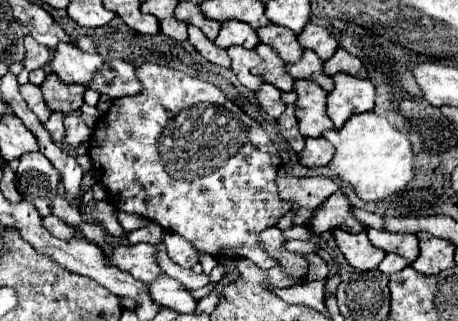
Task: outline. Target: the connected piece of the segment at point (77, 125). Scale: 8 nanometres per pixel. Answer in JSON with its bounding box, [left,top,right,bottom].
[64,112,92,148]

